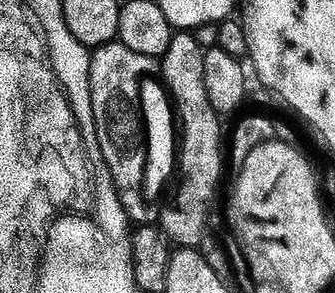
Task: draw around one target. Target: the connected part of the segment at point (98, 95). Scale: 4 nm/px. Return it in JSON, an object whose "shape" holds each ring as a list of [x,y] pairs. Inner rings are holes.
{"shape":[[[119,40],[100,46],[91,56],[92,100],[97,137],[101,142],[105,164],[115,181],[115,189],[120,193],[121,204],[128,219],[135,224],[148,221],[149,205],[144,191],[148,147],[145,145],[145,134],[135,134],[135,130],[145,130],[145,125],[140,113],[140,98],[131,94],[131,82],[135,82],[135,78],[144,81],[144,77],[139,74],[139,70],[143,70],[144,59],[144,55],[131,51]]]}

